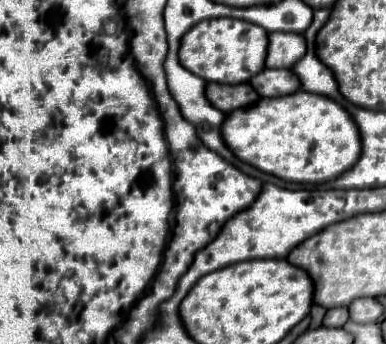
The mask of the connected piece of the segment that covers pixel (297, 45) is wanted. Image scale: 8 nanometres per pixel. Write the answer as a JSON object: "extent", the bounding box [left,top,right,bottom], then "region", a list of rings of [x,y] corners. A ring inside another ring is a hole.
{"extent":[266,31,306,69],"region":[[[276,31],[268,35],[266,67],[286,67],[290,69],[306,53],[306,41],[302,35]]]}

